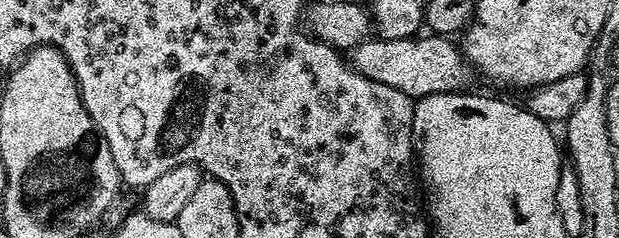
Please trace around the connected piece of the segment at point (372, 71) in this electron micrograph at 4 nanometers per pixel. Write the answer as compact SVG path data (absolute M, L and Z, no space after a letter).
M425 35L388 40L369 38L350 52L350 62L355 70L370 80L387 84L417 100L426 95L455 93L465 89L472 75L470 64L463 57L461 49L451 39L441 35Z

